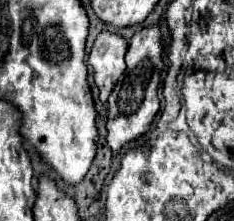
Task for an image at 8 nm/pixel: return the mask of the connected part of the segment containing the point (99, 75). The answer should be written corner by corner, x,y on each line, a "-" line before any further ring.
101,32
89,52
89,64
93,68
93,78
99,88
99,98
105,104
109,94
115,88
115,82
121,78
125,70
125,52
127,52
127,40
111,34

